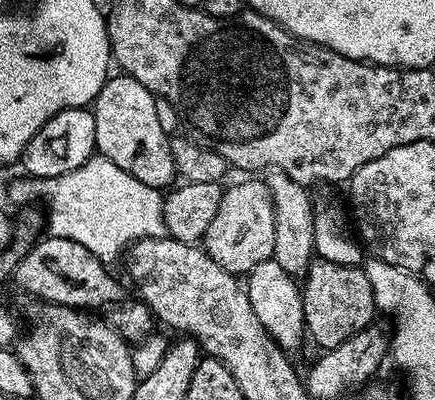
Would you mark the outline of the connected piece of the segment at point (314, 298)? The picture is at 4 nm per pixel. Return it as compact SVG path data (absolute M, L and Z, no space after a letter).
M320 257L312 259L305 273L301 291L306 333L310 334L321 350L334 349L374 323L377 309L373 298L373 286L366 271L358 265L329 262Z

